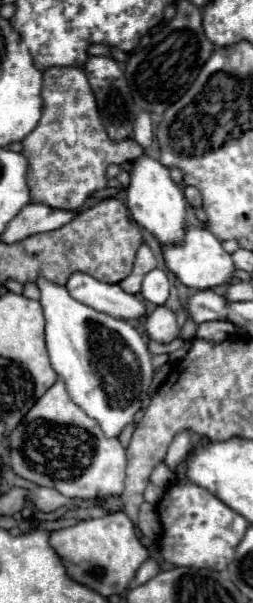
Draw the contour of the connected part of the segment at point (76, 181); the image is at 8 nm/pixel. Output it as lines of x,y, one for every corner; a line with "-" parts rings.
52,66
44,70
42,118
38,120
38,126
22,140
22,154
28,160
28,186
32,202
46,204
58,210
78,210
92,192
106,188
106,168
110,164
132,162
144,154
142,146
138,146
132,138
126,138
126,142
110,142
106,128
98,118
98,106
94,102
94,94
90,92
92,90
82,68

